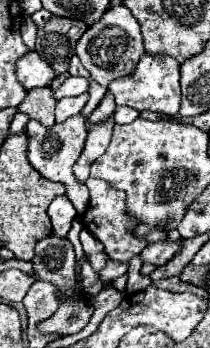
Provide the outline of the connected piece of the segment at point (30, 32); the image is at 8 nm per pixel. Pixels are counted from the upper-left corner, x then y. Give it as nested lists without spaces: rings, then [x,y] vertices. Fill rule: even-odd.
[[[24,20],[22,26],[20,28],[20,33],[22,33],[22,41],[24,41],[24,45],[32,51],[36,46],[36,37],[38,28],[35,26],[35,23],[32,20]]]

